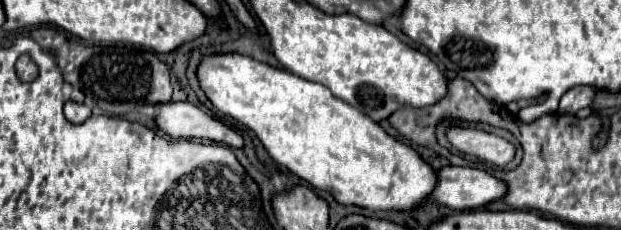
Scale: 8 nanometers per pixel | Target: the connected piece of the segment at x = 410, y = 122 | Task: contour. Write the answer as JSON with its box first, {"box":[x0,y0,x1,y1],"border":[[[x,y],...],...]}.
{"box":[389,78,515,164],"border":[[[455,78],[455,80],[449,80],[449,94],[447,94],[447,98],[443,98],[441,102],[437,102],[437,104],[433,104],[433,106],[429,106],[429,108],[419,108],[419,110],[411,110],[411,108],[409,108],[409,110],[395,112],[389,120],[391,120],[391,124],[393,124],[403,136],[407,136],[411,142],[421,144],[421,146],[427,146],[427,148],[433,148],[437,154],[447,156],[451,164],[467,164],[467,160],[463,160],[463,158],[459,158],[459,156],[453,156],[451,152],[445,152],[445,148],[443,148],[443,146],[437,142],[437,138],[435,138],[435,126],[441,124],[443,120],[463,120],[463,122],[499,124],[501,118],[515,118],[515,116],[507,114],[503,106],[499,106],[499,104],[483,98],[471,82],[467,82],[467,80],[463,80],[463,78]]]}

